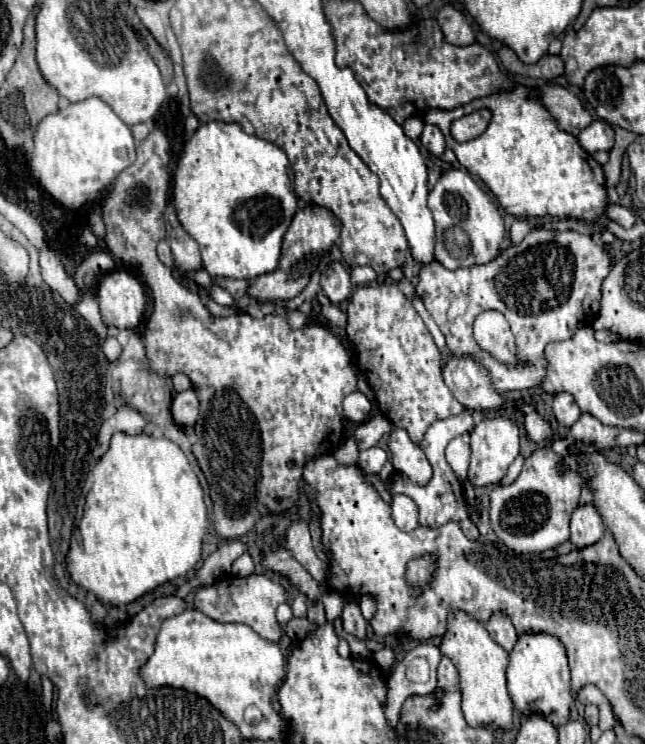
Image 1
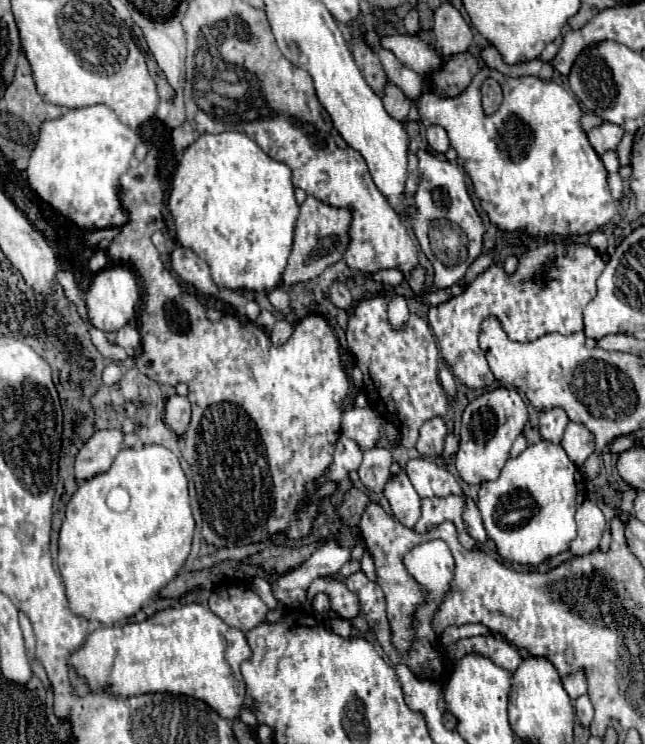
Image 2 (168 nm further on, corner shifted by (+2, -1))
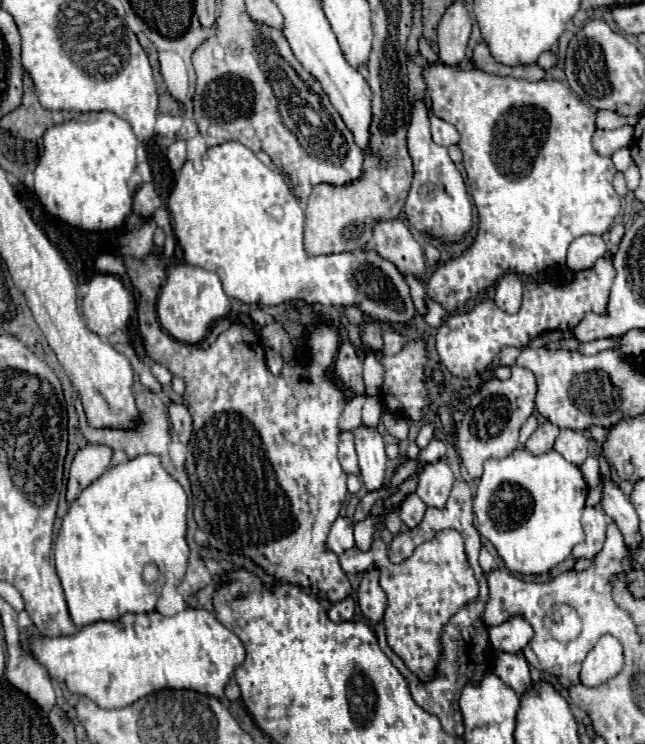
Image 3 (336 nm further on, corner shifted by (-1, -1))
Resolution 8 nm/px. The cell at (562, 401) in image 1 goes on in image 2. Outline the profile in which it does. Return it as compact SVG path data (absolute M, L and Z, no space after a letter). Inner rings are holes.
M549 409L541 413L541 421L539 421L539 435L545 441L551 443L559 443L565 431L565 425L569 423L567 413L563 409Z

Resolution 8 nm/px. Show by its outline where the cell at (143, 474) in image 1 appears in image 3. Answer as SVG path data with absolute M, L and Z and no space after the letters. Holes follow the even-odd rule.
M152 453L128 459L126 463L108 469L100 479L88 485L78 495L78 499L70 503L54 545L56 571L64 587L72 621L78 627L84 627L96 621L116 621L118 615L124 613L152 611L156 607L160 587L168 573L178 583L186 573L186 563L190 555L190 547L186 541L186 513L188 497L182 485L162 467L160 457ZM148 563L154 563L160 569L160 579L154 583L146 583L142 577L142 569Z

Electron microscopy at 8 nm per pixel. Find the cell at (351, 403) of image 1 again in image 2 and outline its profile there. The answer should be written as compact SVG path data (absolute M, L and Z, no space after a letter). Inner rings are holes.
M353 407L343 411L341 433L353 439L361 447L361 451L367 451L373 449L381 437L379 435L381 423L383 419L371 407L363 407L363 409Z

